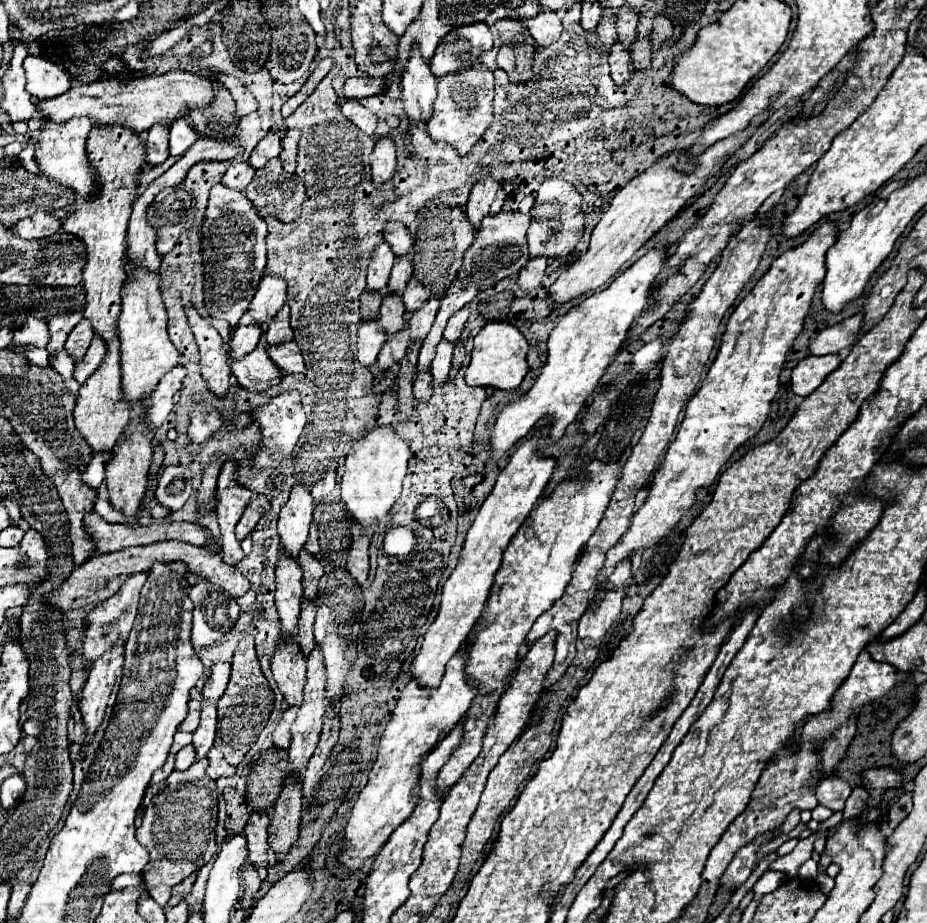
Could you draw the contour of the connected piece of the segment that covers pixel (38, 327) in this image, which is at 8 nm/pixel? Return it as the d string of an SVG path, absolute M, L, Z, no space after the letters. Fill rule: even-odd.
M28 317L14 335L14 343L30 343L36 347L46 347L48 341L50 335L48 335L46 319L38 319L38 317Z

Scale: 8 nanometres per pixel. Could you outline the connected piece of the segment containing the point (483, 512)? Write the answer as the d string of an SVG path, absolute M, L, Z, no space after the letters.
M532 437L522 447L516 449L510 463L498 475L498 481L496 481L492 493L486 497L472 527L466 533L466 541L460 551L458 565L452 571L452 575L448 577L448 581L444 583L438 617L428 627L424 641L422 641L422 649L414 657L414 661L408 669L412 681L416 681L420 687L436 689L440 685L446 663L462 647L462 643L470 635L474 623L478 621L478 617L484 609L484 603L488 601L490 587L494 583L494 573L498 571L498 567L502 563L504 549L508 547L510 539L516 535L516 531L520 529L524 519L530 515L530 511L538 503L538 499L554 471L552 457L546 457L546 459L538 457L536 441L538 441L538 437Z

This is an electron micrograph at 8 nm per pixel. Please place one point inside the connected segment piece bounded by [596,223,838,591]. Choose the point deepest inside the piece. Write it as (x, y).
(735, 398)

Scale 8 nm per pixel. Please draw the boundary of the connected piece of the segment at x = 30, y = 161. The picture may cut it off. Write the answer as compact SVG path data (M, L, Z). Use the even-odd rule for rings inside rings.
M28 145L18 157L20 157L20 163L28 169L28 171L32 171L32 173L38 173L38 169L36 169L36 165L34 165L34 145Z

